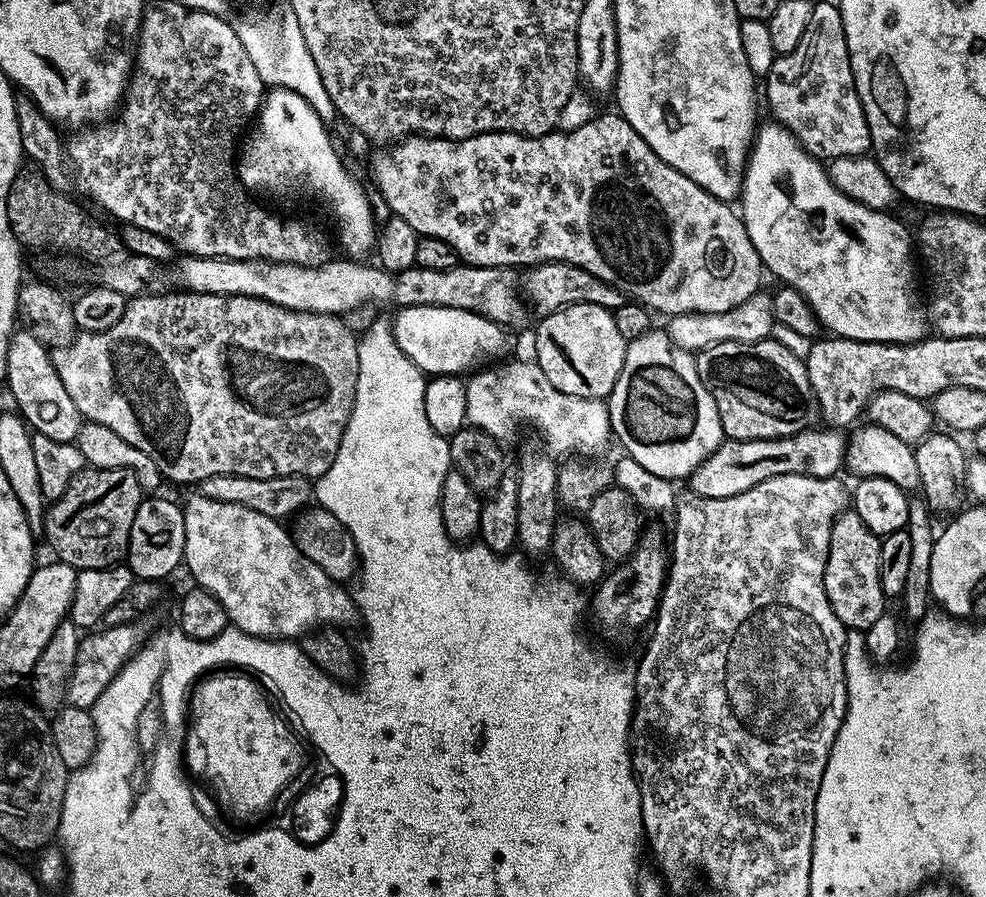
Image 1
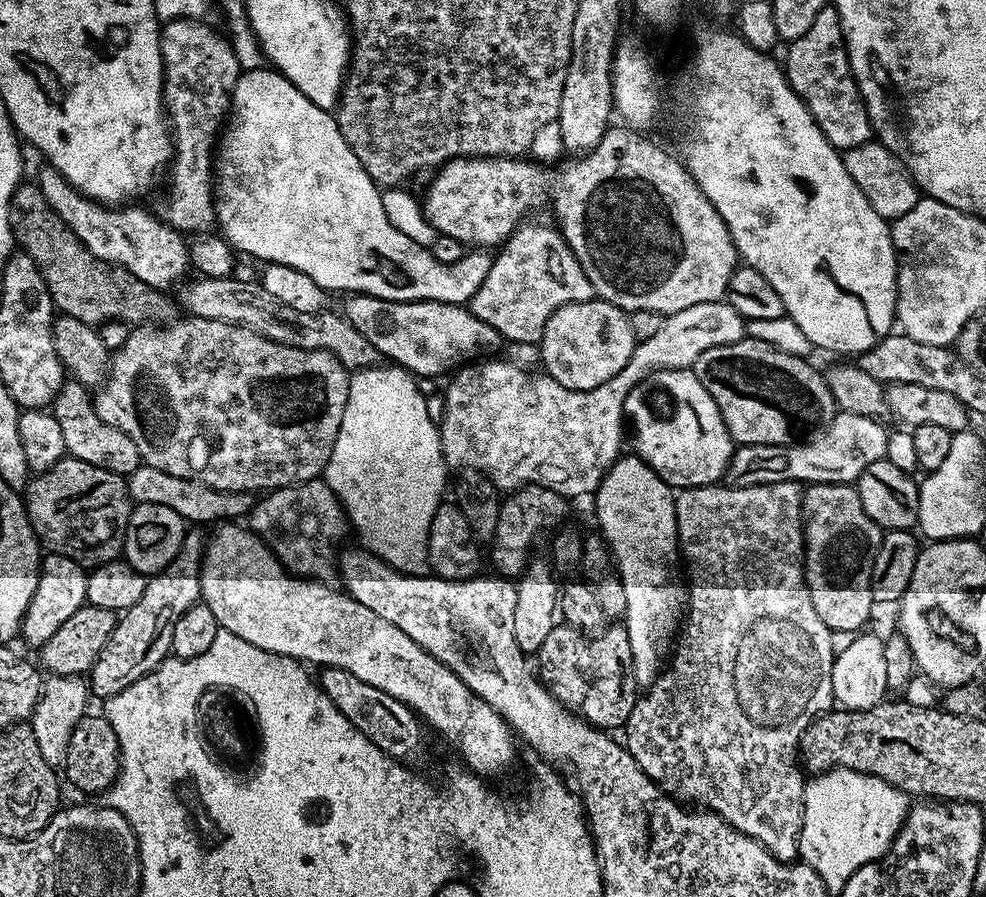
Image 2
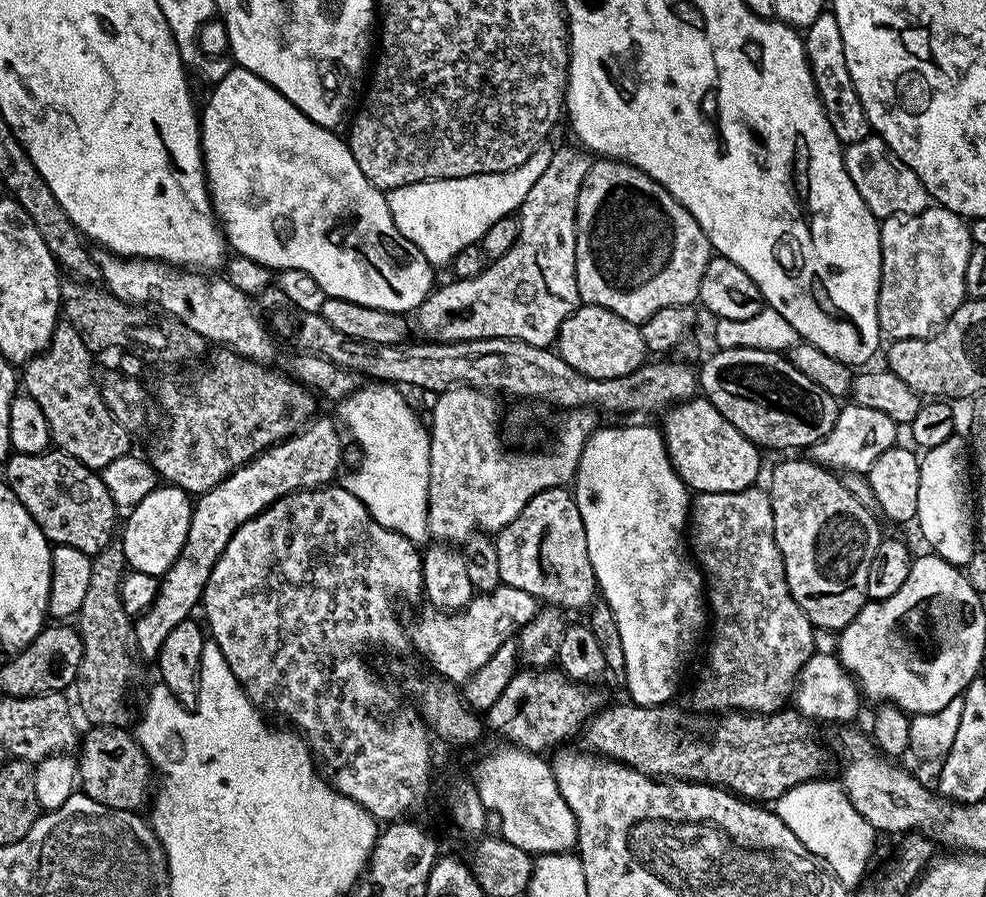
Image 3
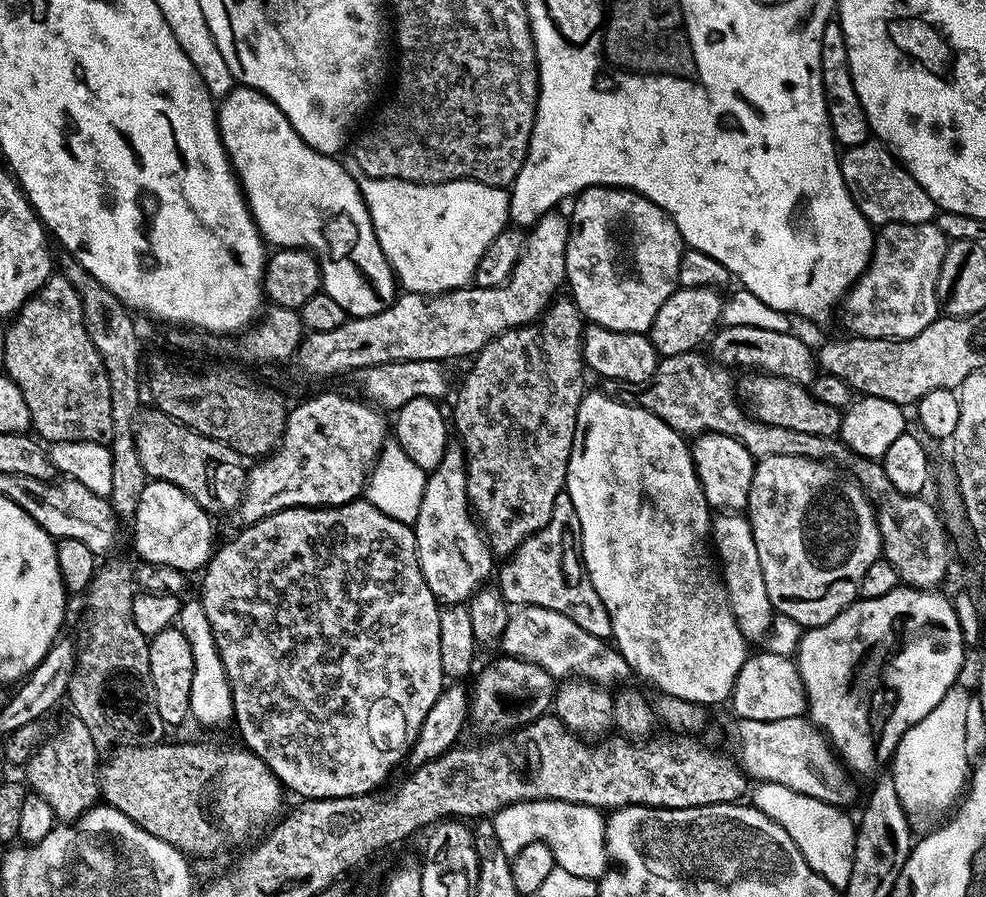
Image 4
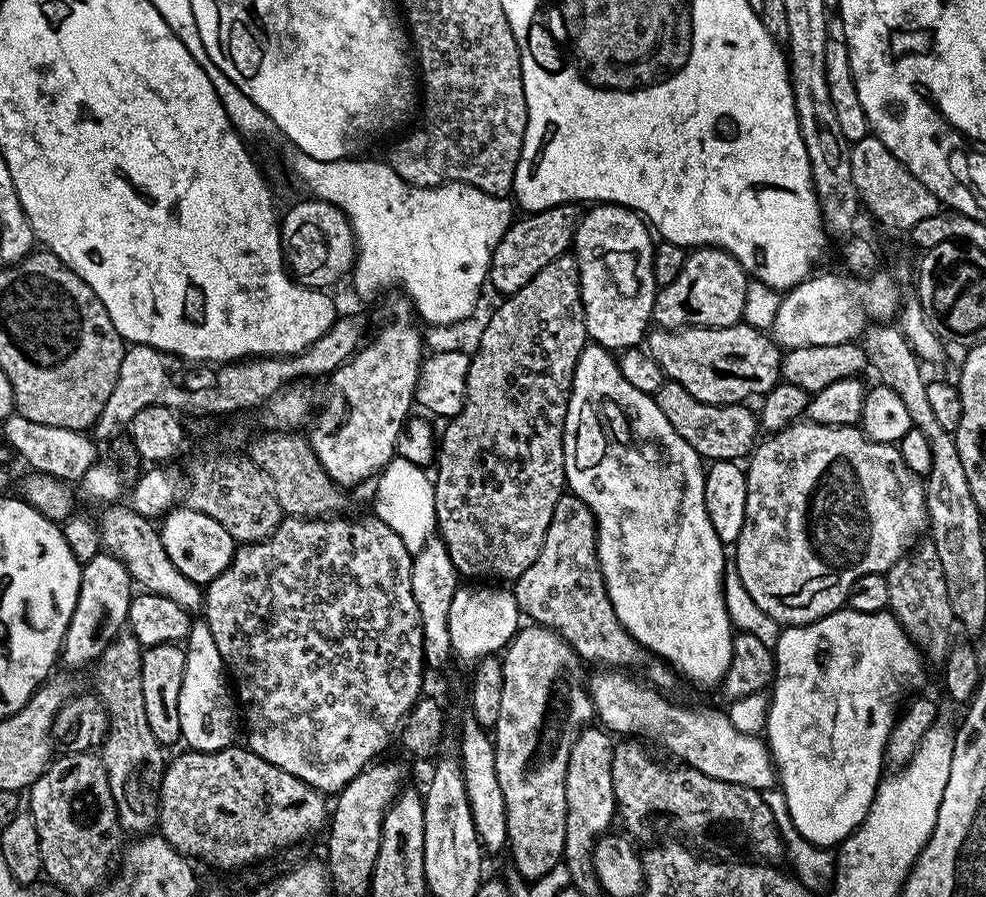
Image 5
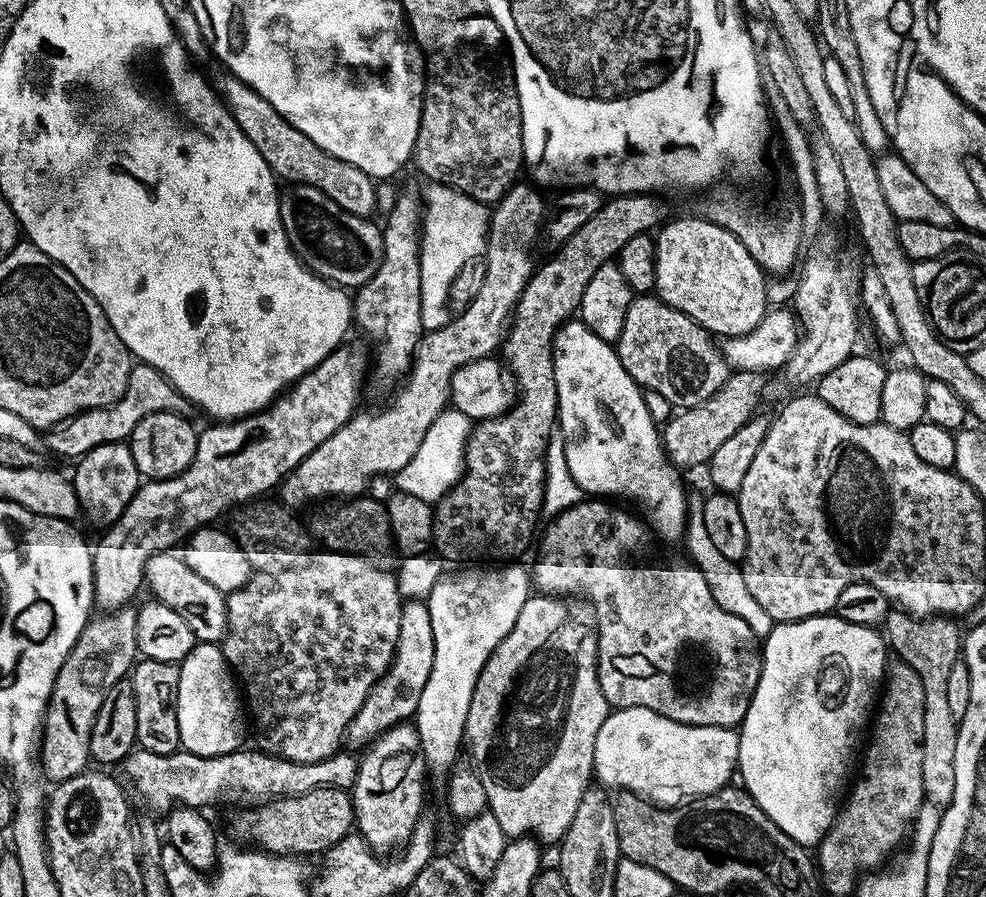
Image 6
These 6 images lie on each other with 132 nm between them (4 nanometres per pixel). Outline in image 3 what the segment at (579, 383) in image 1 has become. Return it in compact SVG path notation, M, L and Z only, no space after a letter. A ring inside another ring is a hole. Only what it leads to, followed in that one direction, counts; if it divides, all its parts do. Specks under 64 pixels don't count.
M582 304L560 324L556 350L583 376L599 380L628 376L643 367L648 356L639 325L594 304Z

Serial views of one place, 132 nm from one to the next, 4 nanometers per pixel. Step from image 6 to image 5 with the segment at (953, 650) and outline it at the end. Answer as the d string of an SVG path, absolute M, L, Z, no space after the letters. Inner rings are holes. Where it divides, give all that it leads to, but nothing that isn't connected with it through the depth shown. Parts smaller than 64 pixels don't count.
M931 542L917 543L907 553L906 558L901 558L888 569L886 575L890 590L888 608L892 615L900 621L905 632L916 641L929 661L932 659L936 666L943 665L948 649L954 643L954 619L938 550Z

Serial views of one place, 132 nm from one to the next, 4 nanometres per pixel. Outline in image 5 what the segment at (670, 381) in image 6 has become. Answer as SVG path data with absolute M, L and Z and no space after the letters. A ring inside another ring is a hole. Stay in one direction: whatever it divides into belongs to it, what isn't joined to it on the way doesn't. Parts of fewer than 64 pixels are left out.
M731 324L725 328L678 328L652 330L646 336L646 351L656 360L671 383L682 386L698 402L707 404L739 404L751 401L751 396L763 397L776 384L781 383L780 364L782 349L767 331L751 328L749 324Z

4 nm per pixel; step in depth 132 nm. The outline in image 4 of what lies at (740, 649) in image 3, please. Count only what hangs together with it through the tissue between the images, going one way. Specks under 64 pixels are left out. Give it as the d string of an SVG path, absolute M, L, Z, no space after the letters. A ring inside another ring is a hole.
M721 511L713 519L710 540L714 545L714 556L724 581L730 610L742 630L744 639L749 642L763 641L772 627L774 609L770 602L770 594L766 594L766 584L762 582L762 564L758 562L758 546L754 546L754 534L747 515Z

